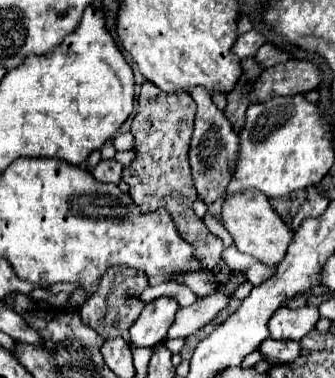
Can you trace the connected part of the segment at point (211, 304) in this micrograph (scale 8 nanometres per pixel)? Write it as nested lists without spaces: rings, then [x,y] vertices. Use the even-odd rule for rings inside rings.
[[[231,272],[231,278],[223,284],[223,288],[215,290],[209,296],[197,298],[191,306],[179,308],[177,318],[173,326],[169,328],[167,338],[187,338],[201,330],[205,324],[209,324],[231,300],[231,294],[239,284],[245,282],[245,276],[241,272]]]

